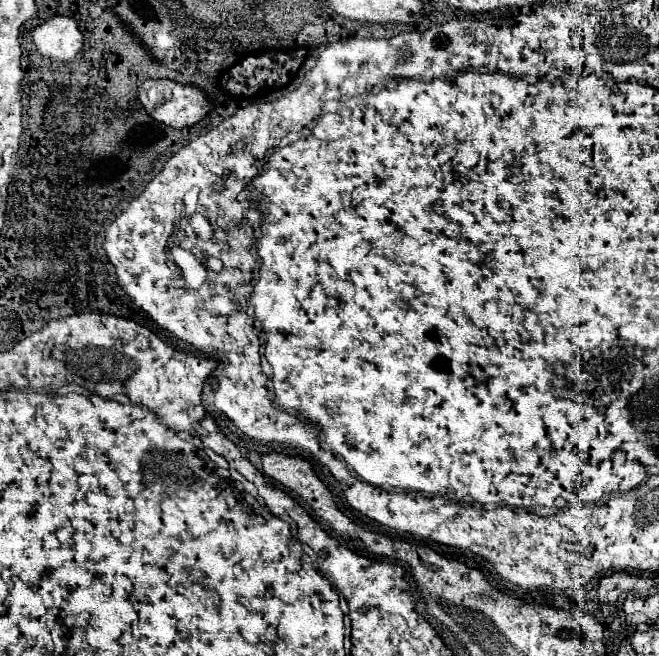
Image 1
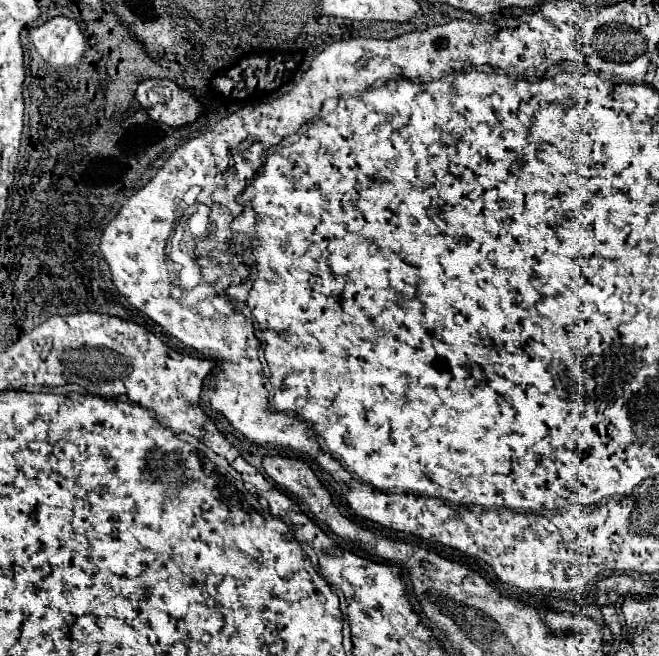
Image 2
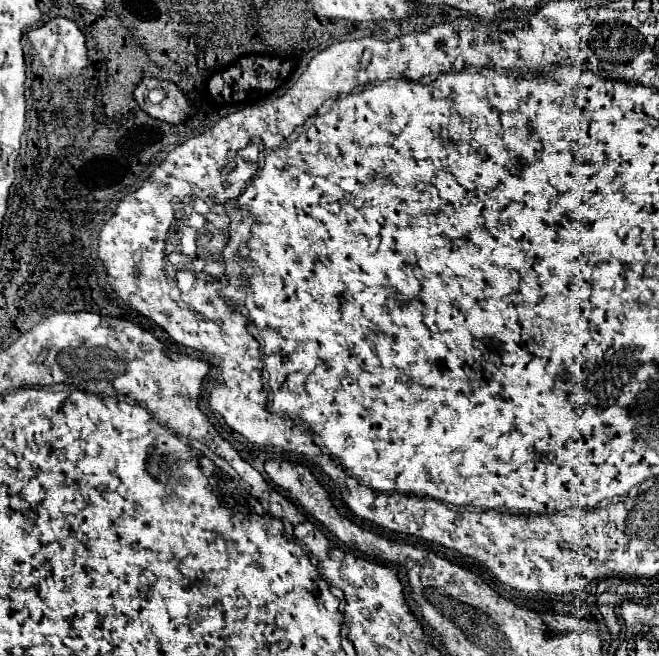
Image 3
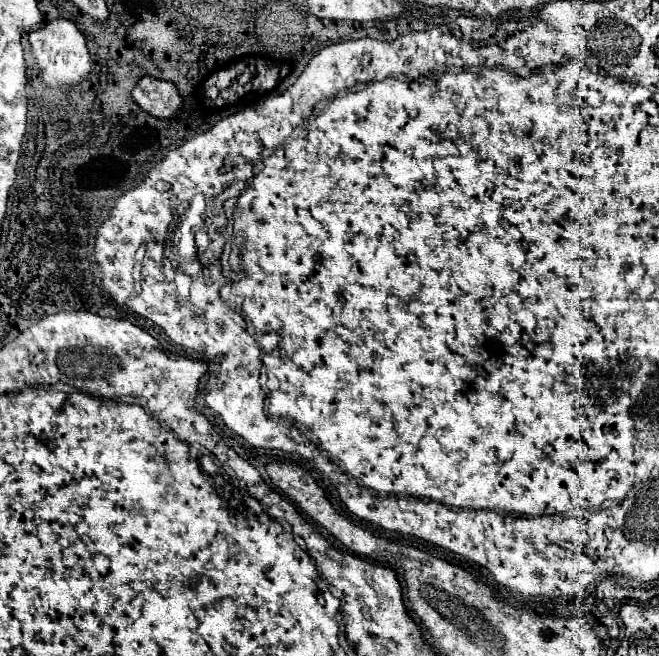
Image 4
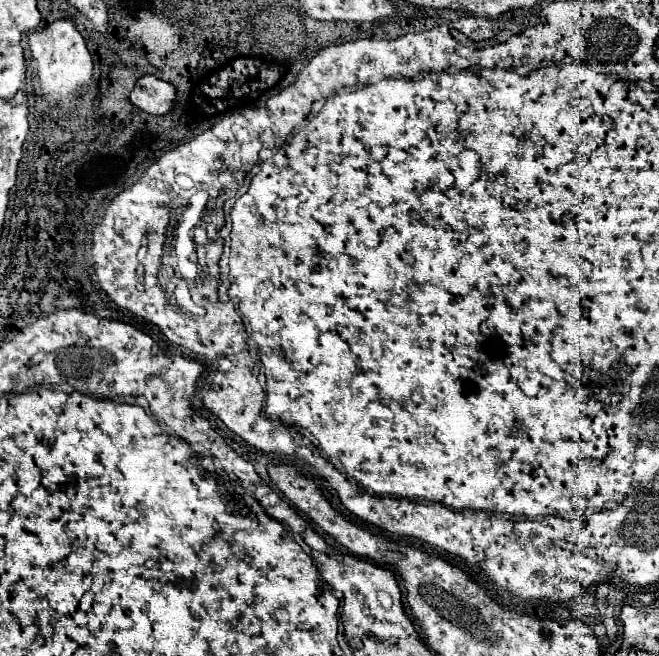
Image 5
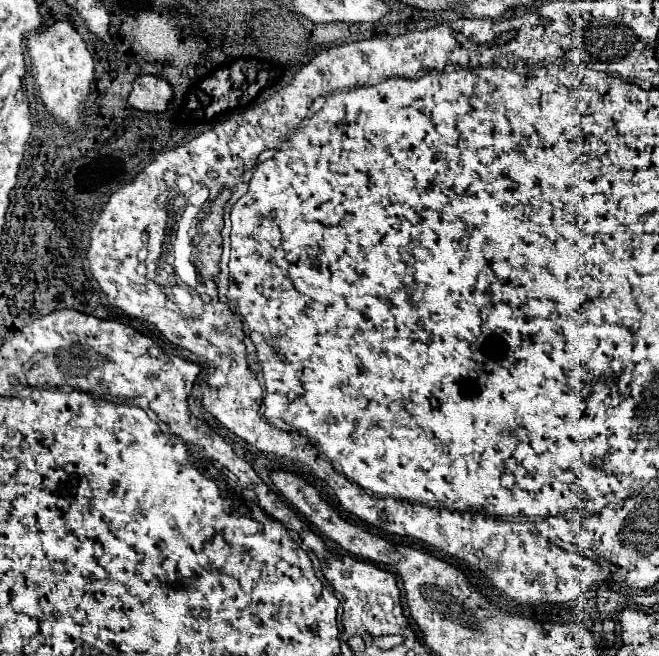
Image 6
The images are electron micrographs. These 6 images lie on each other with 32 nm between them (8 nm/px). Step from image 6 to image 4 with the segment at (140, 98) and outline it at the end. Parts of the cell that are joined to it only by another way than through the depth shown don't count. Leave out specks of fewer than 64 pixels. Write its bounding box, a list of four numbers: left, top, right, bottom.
[132,76,182,120]

